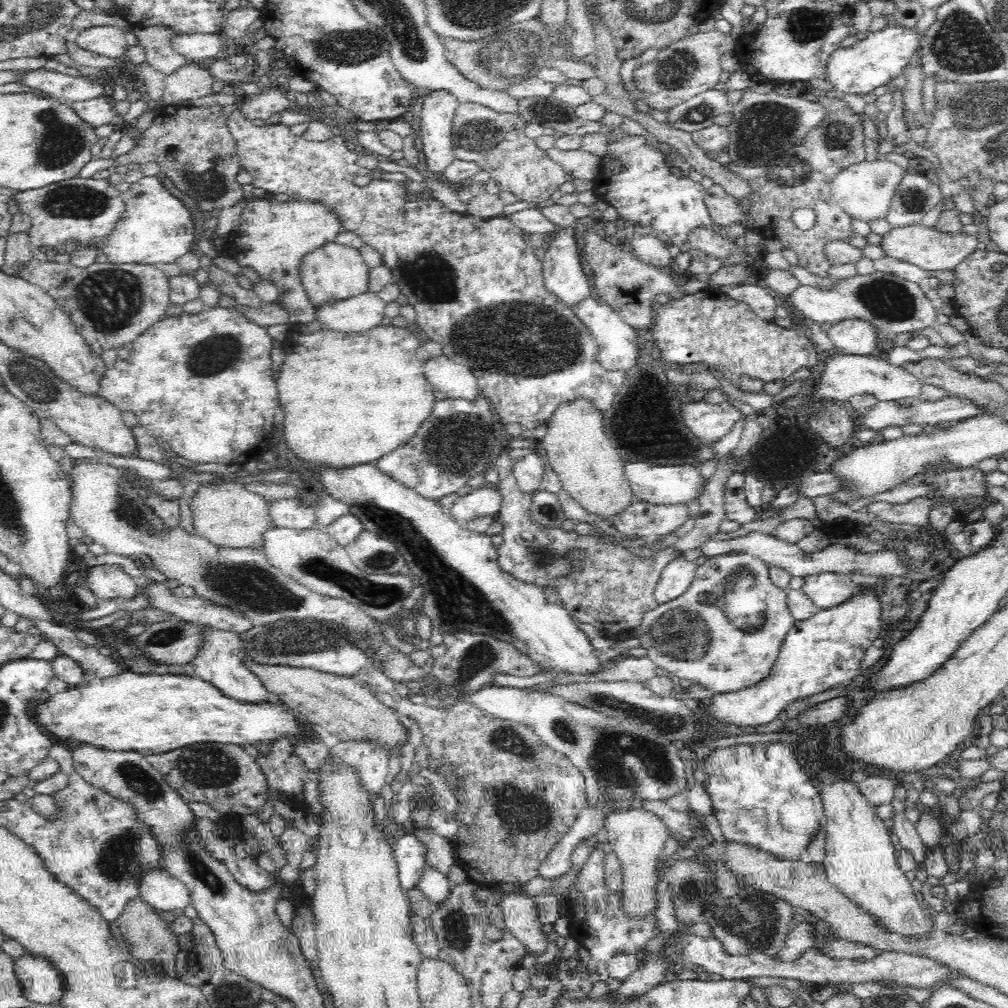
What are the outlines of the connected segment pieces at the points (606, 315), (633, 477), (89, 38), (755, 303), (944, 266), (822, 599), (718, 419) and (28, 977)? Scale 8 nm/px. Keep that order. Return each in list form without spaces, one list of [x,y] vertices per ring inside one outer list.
[[[589,296],[574,311],[575,315],[586,325],[593,340],[597,342],[597,364],[605,372],[623,372],[626,374],[638,366],[638,358],[640,358],[639,331],[631,327],[615,310],[606,305],[600,305],[596,299]]]
[[[625,462],[623,469],[635,499],[651,504],[687,504],[699,498],[702,486],[704,486],[699,469],[694,468],[692,464],[662,466],[648,462]]]
[[[94,26],[82,30],[75,44],[108,58],[121,58],[128,46],[124,30],[114,26]]]
[[[749,285],[722,286],[720,289],[733,300],[744,302],[755,310],[758,316],[772,320],[775,316],[778,298],[771,294],[771,290],[765,287],[753,289]]]
[[[921,223],[902,228],[892,228],[886,236],[882,237],[881,248],[886,256],[908,262],[919,266],[922,270],[952,270],[960,264],[964,258],[978,250],[978,235],[959,233],[945,233],[936,230],[934,227],[926,227]]]
[[[826,573],[805,578],[801,590],[819,610],[830,610],[844,604],[856,594],[856,586],[850,575]]]
[[[704,399],[699,401],[687,400],[688,404],[682,408],[682,417],[688,428],[694,431],[698,439],[702,439],[706,446],[718,442],[727,435],[734,424],[743,416],[736,404],[710,404]]]
[[[26,953],[14,964],[26,998],[37,1004],[60,1004],[67,996],[63,972],[46,955]]]

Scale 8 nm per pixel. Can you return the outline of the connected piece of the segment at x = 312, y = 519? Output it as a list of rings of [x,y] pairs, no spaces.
[[[285,499],[271,504],[272,521],[278,528],[305,530],[315,529],[317,516],[315,508],[304,506],[298,499]]]

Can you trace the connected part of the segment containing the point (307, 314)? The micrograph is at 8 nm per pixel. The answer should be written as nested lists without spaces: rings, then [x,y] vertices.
[[[247,195],[243,205],[241,206],[240,222],[237,224],[236,230],[233,230],[226,236],[226,243],[219,250],[220,256],[228,256],[234,258],[238,262],[238,266],[242,268],[252,268],[255,270],[259,278],[266,278],[278,289],[280,300],[277,304],[288,313],[289,324],[312,322],[316,318],[315,310],[306,293],[306,287],[302,283],[302,269],[300,264],[302,260],[314,252],[316,248],[335,242],[335,238],[340,231],[344,230],[340,226],[337,216],[328,210],[327,206],[319,202],[308,202],[304,200],[289,199],[285,202],[278,202],[276,199],[262,199],[253,195]]]

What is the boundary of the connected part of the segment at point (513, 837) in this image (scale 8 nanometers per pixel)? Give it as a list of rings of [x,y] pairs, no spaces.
[[[372,663],[360,667],[355,675],[382,703],[419,724],[422,742],[430,752],[427,770],[438,775],[446,770],[450,777],[460,779],[458,786],[451,790],[458,822],[458,832],[450,841],[453,862],[466,872],[470,880],[483,886],[502,883],[524,885],[540,876],[544,859],[586,808],[584,777],[573,762],[549,748],[529,726],[519,722],[490,716],[462,701],[447,707],[431,707],[422,700],[404,698],[396,691],[394,683]]]

